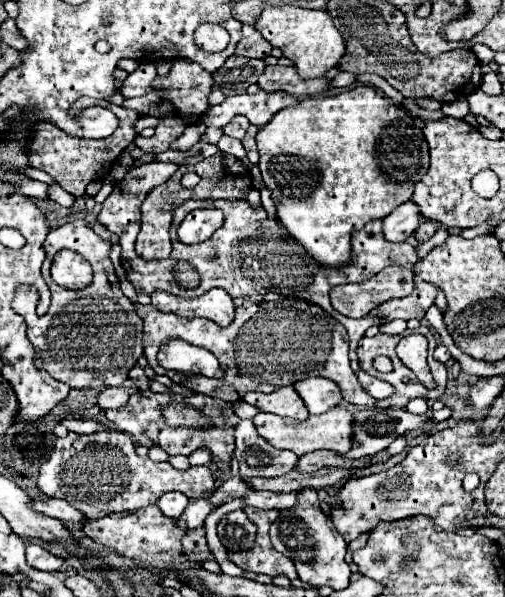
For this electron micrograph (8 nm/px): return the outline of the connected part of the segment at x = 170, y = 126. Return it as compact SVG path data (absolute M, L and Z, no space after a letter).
M169 118L169 120L163 120L157 128L155 128L155 136L151 138L143 138L143 136L137 136L135 138L135 144L145 150L145 152L165 152L173 140L177 140L185 130L185 124L177 118Z

